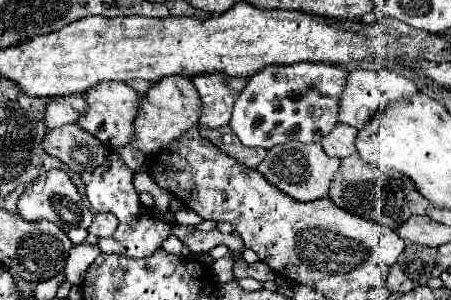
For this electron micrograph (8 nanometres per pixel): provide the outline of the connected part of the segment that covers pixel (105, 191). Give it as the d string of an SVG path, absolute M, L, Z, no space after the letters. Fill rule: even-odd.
M111 151L107 161L97 167L91 175L91 181L87 185L87 199L93 205L93 209L97 211L109 211L113 215L117 215L119 219L119 227L115 231L115 235L111 237L99 237L97 245L103 253L113 253L113 255L123 255L129 259L141 259L141 257L149 257L153 255L163 239L167 239L173 233L173 225L167 221L161 221L159 217L155 219L153 209L145 207L135 189L133 189L133 171L125 165L125 161L121 159L121 155L117 155L117 151Z

